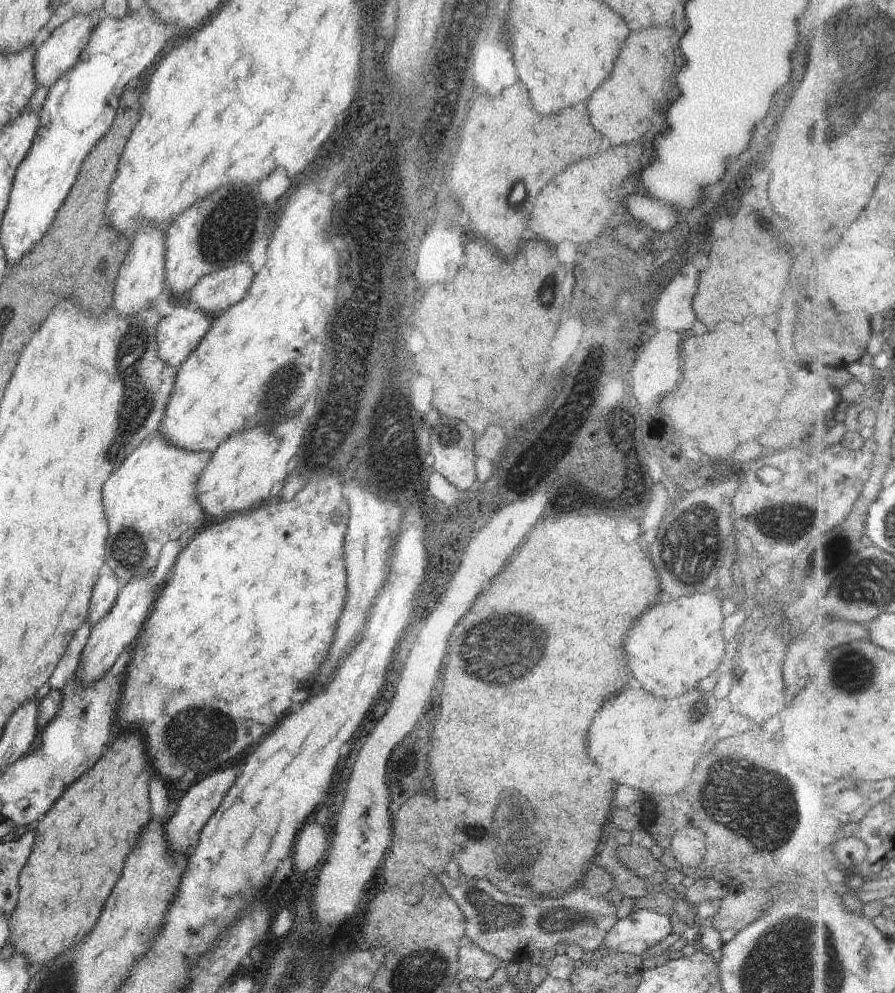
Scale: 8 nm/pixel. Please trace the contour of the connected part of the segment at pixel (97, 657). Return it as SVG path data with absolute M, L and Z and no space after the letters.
M152 574L144 578L132 579L122 584L114 606L110 612L93 627L81 654L81 664L77 668L74 678L79 679L82 685L91 685L94 681L100 680L119 659L126 646L130 646L142 624L149 617L149 612L155 601L158 587L152 587Z

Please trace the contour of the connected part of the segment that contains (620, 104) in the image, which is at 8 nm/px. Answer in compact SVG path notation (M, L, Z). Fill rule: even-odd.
M671 25L630 31L620 54L614 62L610 78L594 90L586 102L590 122L596 132L606 136L612 146L640 140L648 130L650 134L662 132L666 124L666 112L676 100L676 74L680 70L678 36Z

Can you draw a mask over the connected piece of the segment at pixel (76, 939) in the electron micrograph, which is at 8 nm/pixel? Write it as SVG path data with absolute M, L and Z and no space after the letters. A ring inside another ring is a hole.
M121 731L116 742L109 745L96 766L71 784L54 803L54 808L38 820L32 852L21 868L19 897L9 918L10 936L7 942L14 946L16 953L27 960L31 971L67 953L74 944L77 945L88 936L98 922L106 898L110 896L114 884L123 873L126 858L138 843L140 832L151 822L148 792L150 774L146 772L146 748L136 732L128 734Z

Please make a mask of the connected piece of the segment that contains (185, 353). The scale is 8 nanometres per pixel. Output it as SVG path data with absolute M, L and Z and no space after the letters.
M176 306L157 324L157 354L163 364L178 369L211 329L212 316L192 306Z

